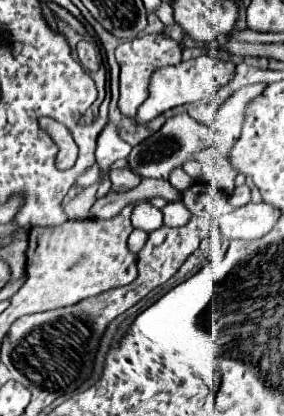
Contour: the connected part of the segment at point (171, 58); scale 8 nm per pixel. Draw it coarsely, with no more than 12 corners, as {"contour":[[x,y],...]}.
{"contour":[[164,33],[116,49],[120,113],[134,117],[160,65],[182,59]]}

